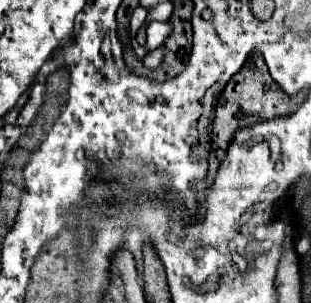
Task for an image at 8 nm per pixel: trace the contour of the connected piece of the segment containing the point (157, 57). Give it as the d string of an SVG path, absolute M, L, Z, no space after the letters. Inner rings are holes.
M159 47L154 51L149 51L144 59L144 65L147 68L156 69L164 57L164 47Z

